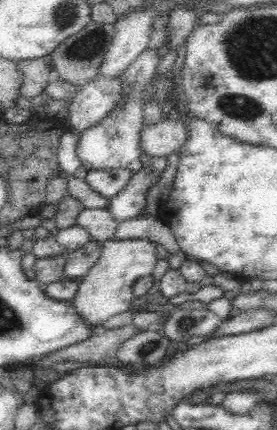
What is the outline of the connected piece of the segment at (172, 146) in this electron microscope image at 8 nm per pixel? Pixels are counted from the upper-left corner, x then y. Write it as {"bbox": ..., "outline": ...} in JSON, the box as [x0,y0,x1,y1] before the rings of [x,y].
{"bbox":[139,114,187,157],"outline":[[[165,114],[156,124],[145,124],[139,130],[140,151],[150,157],[168,157],[187,139],[187,128],[184,118],[169,119]]]}

